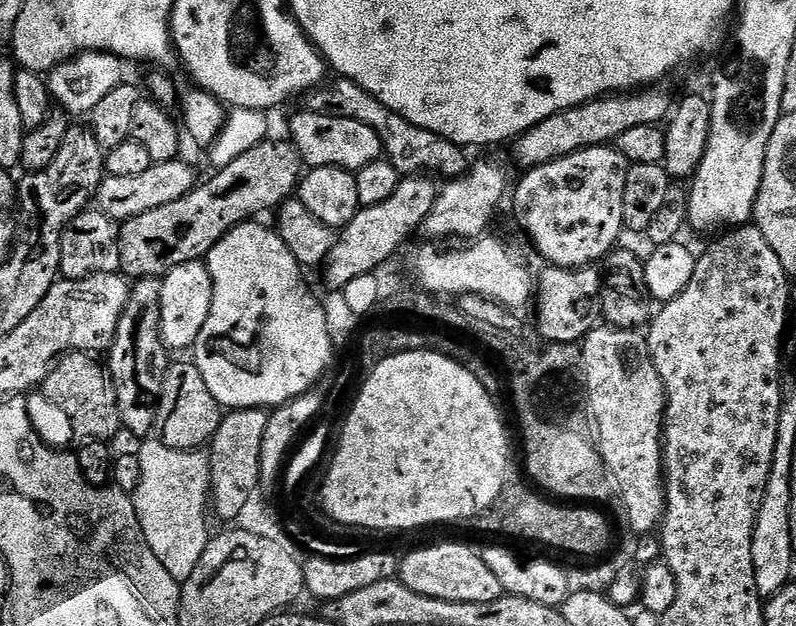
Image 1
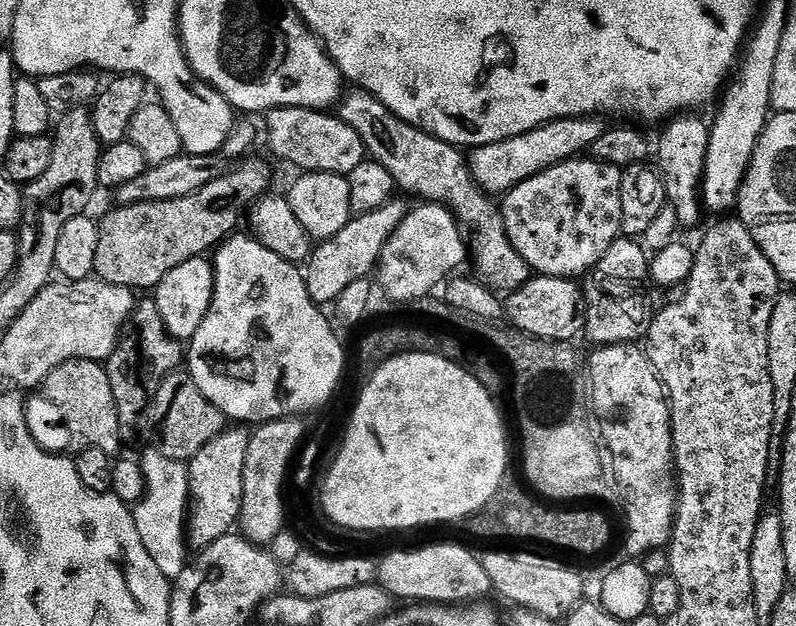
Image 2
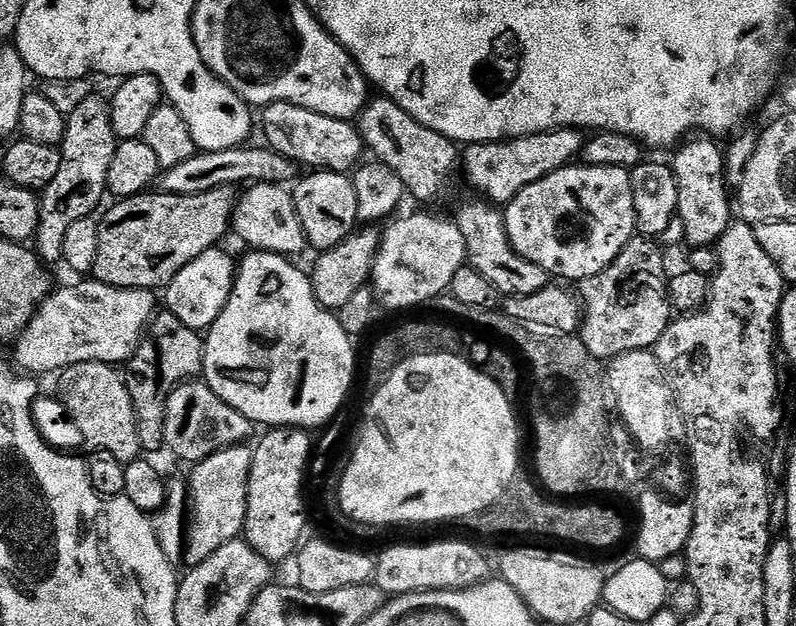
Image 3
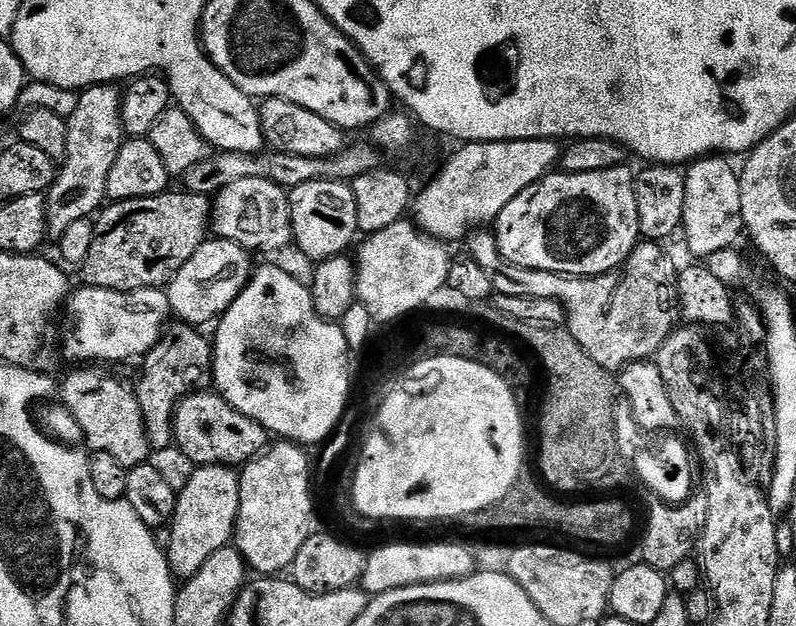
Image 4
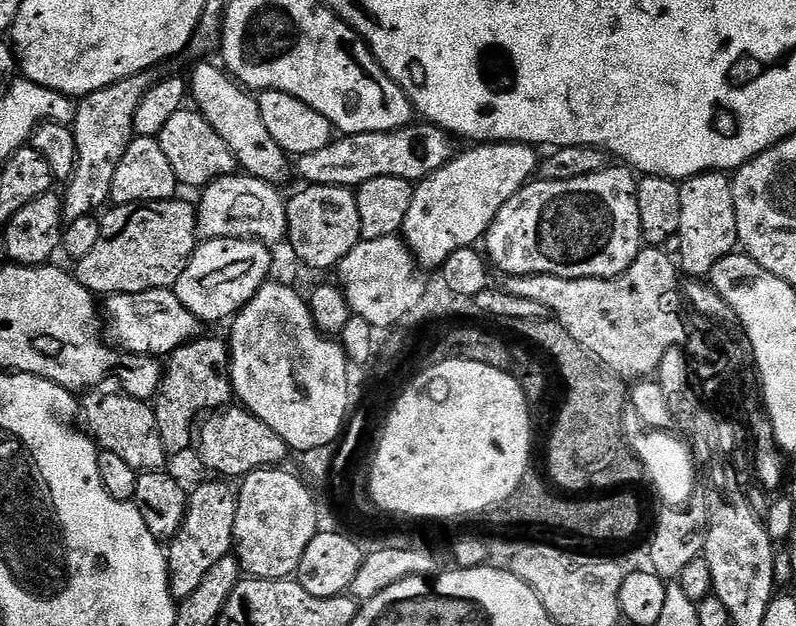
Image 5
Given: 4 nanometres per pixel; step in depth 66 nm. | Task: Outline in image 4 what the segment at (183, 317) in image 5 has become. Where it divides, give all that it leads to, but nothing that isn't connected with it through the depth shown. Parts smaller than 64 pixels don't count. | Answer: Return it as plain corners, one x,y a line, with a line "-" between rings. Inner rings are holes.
83,286
71,293
70,299
66,304
66,313
72,319
72,352
80,360
109,360
112,364
120,364
123,360
136,360
139,361
145,357
152,348
160,343
166,329
169,327
170,321
168,316
173,315
172,307
168,301
168,294
164,288
139,288
133,292
115,292
114,290
106,290
105,288
93,288
91,286

